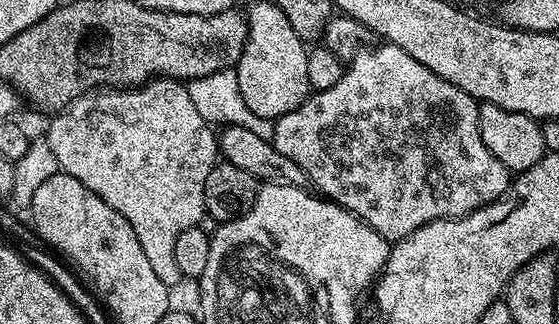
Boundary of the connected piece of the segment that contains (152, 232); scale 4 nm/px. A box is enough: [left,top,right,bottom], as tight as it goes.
[45,76,220,288]

